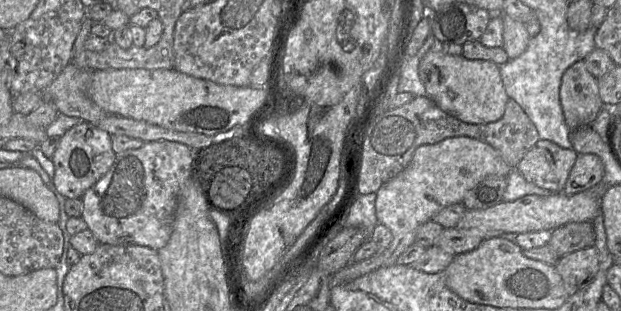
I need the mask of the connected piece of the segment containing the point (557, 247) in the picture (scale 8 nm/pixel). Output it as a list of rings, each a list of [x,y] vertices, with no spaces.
[[[573,222],[551,231],[548,245],[559,258],[595,244],[592,222]]]

